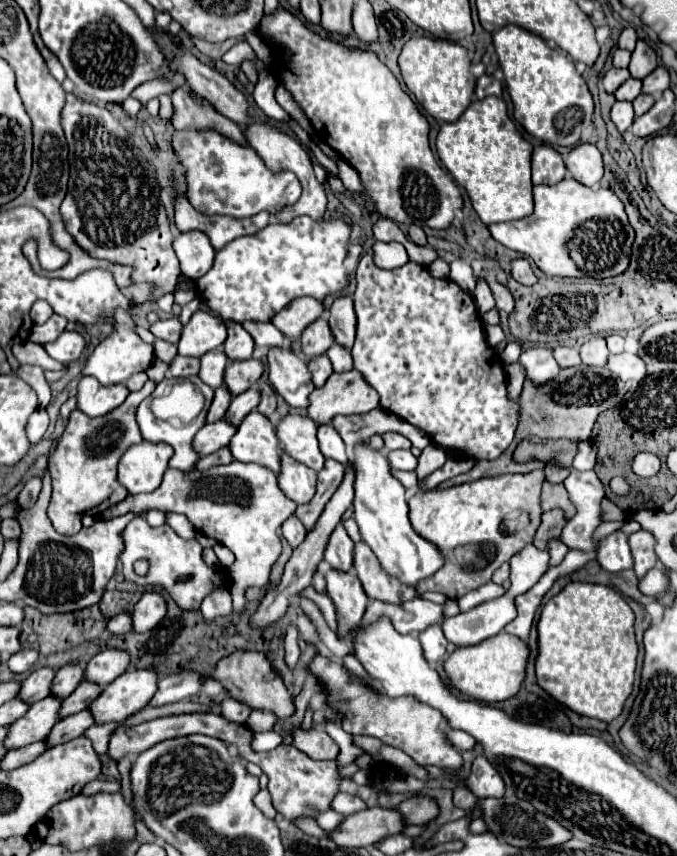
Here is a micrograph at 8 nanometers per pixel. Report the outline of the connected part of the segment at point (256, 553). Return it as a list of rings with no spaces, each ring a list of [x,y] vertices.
[[[232,461],[230,465],[216,465],[214,469],[208,469],[206,473],[194,469],[190,473],[178,473],[178,469],[168,469],[164,473],[164,481],[162,485],[154,491],[154,493],[140,493],[140,495],[128,495],[124,501],[116,503],[114,507],[110,507],[104,517],[118,517],[124,515],[128,511],[132,513],[140,513],[140,511],[150,511],[150,509],[158,509],[158,511],[172,511],[172,513],[182,513],[190,519],[190,523],[196,527],[198,533],[216,539],[218,543],[226,545],[234,555],[236,555],[236,563],[232,567],[228,567],[230,577],[234,579],[232,583],[232,599],[234,599],[234,613],[244,615],[246,613],[246,599],[244,599],[244,591],[248,587],[262,587],[268,583],[270,577],[270,569],[274,565],[274,561],[278,559],[280,551],[282,551],[282,543],[278,537],[278,527],[286,521],[286,517],[290,517],[290,513],[296,511],[294,501],[290,501],[278,487],[276,475],[270,473],[270,469],[262,467],[262,465],[254,465],[254,463],[238,463]]]

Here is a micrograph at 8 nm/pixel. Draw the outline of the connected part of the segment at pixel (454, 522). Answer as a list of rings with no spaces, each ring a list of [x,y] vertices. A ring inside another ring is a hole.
[[[530,471],[526,475],[500,475],[490,479],[478,479],[472,483],[462,483],[456,487],[448,487],[444,491],[434,489],[428,493],[416,493],[408,499],[410,505],[410,523],[414,531],[436,545],[440,553],[444,555],[444,565],[438,573],[430,575],[422,585],[416,585],[416,593],[426,591],[438,591],[444,593],[450,599],[458,599],[466,595],[468,591],[488,583],[492,579],[492,573],[504,563],[510,561],[514,553],[518,553],[526,543],[532,543],[534,531],[540,523],[540,489],[544,481],[544,471]],[[520,513],[528,513],[530,523],[518,529],[516,533],[504,533],[502,531],[502,519],[516,519]],[[504,515],[504,517],[502,517]],[[484,543],[486,553],[482,557],[480,567],[472,573],[466,571],[454,557],[454,549],[458,545],[480,545]]]

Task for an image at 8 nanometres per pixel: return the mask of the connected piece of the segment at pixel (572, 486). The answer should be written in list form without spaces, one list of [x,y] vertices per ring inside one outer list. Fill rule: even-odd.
[[[572,467],[564,487],[578,513],[566,523],[562,541],[570,549],[592,551],[598,547],[598,543],[592,541],[592,533],[600,525],[600,501],[604,499],[604,485],[594,471],[578,471]]]

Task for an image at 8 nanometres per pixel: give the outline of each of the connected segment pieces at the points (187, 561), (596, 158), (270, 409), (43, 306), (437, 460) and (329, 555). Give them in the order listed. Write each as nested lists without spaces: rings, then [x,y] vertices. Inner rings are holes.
[[[134,517],[128,527],[122,531],[124,539],[124,553],[120,553],[120,561],[124,567],[124,579],[132,581],[140,587],[160,587],[170,593],[170,597],[176,601],[182,611],[198,611],[204,597],[208,597],[216,589],[216,569],[208,567],[202,559],[202,545],[196,539],[184,541],[174,533],[170,525],[150,527],[146,519]],[[140,557],[146,557],[150,561],[150,571],[146,577],[138,577],[134,573],[134,561]]]
[[[580,143],[572,147],[572,151],[566,157],[566,167],[576,181],[588,187],[598,187],[604,175],[602,155],[596,149],[596,145],[590,145],[590,143]]]
[[[260,383],[260,403],[258,403],[258,411],[266,417],[270,417],[276,409],[276,393],[268,383]]]
[[[44,300],[36,301],[30,311],[31,319],[37,325],[45,323],[53,314],[53,309]]]
[[[432,441],[422,449],[420,457],[418,457],[418,467],[416,467],[416,473],[422,477],[426,477],[424,473],[432,473],[436,471],[442,463],[446,461],[444,457],[444,449],[440,445],[434,445]]]
[[[340,523],[330,535],[330,541],[324,551],[324,559],[338,571],[350,571],[352,569],[352,555],[354,555],[354,543],[348,537],[344,525]]]

